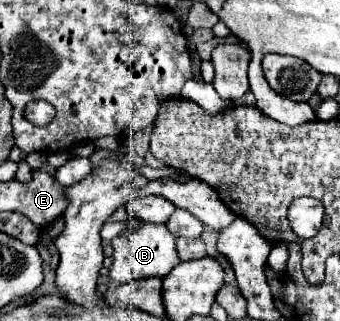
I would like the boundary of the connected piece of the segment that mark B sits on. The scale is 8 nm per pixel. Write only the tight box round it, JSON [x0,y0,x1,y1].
[109,223,179,283]

